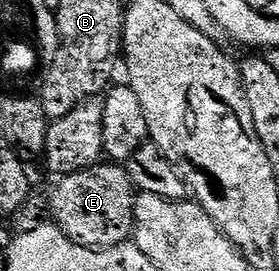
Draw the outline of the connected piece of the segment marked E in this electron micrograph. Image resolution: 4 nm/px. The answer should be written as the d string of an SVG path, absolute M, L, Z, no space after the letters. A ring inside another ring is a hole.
M104 161L85 171L63 176L57 183L60 184L52 191L51 218L67 239L83 247L99 249L127 243L133 238L134 188L123 166Z

